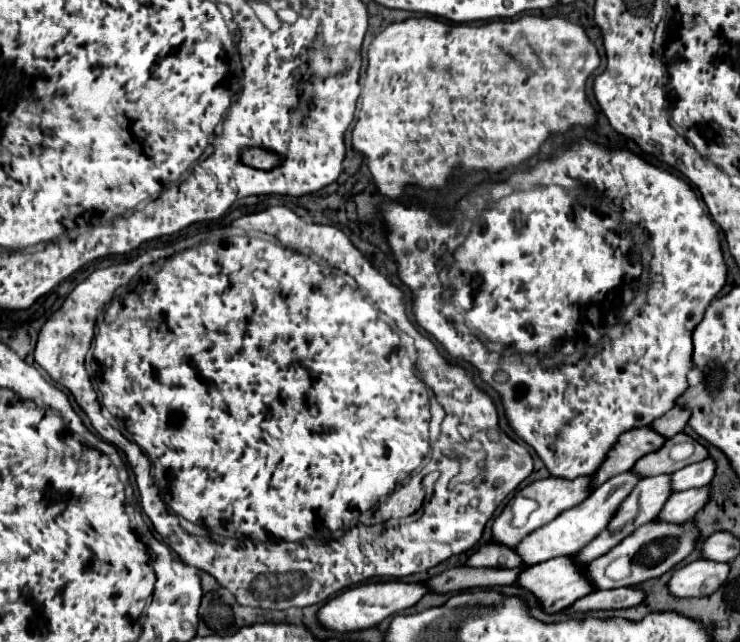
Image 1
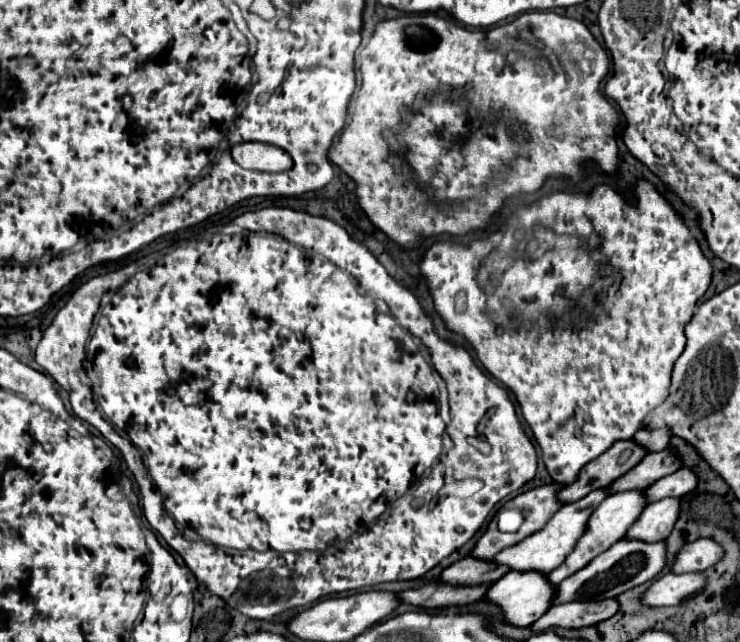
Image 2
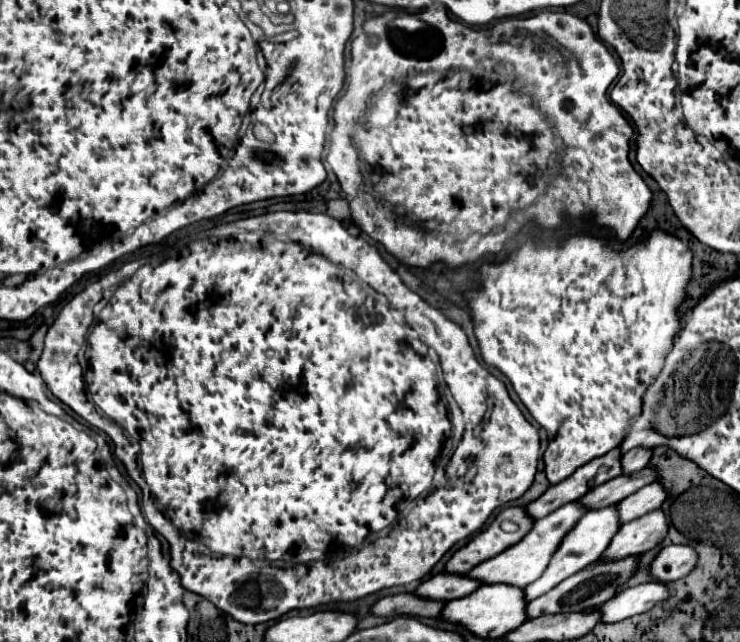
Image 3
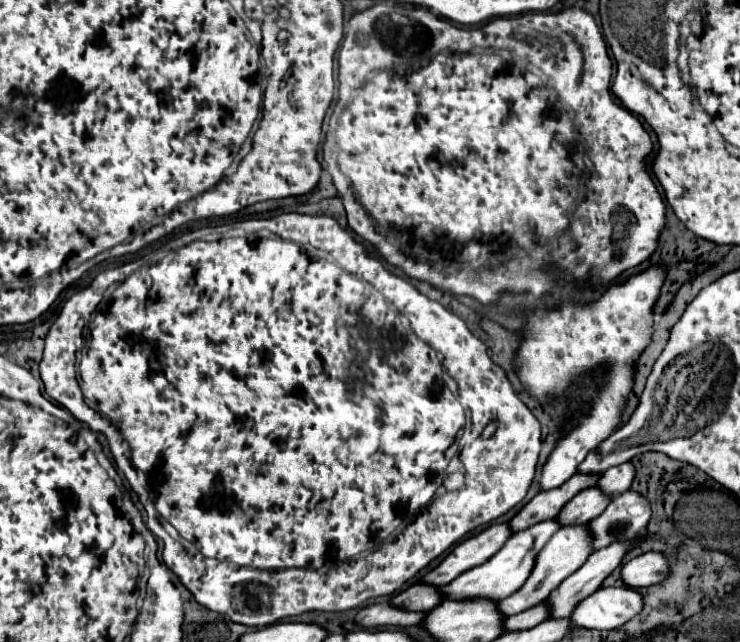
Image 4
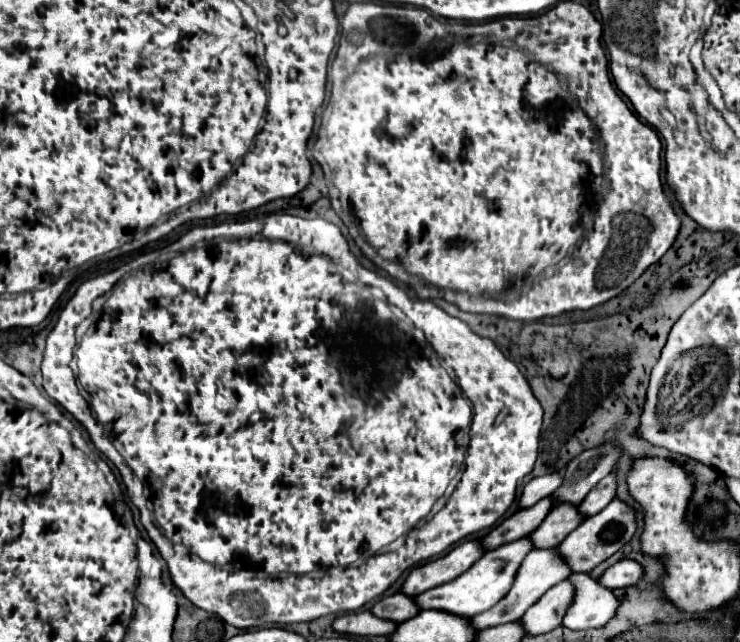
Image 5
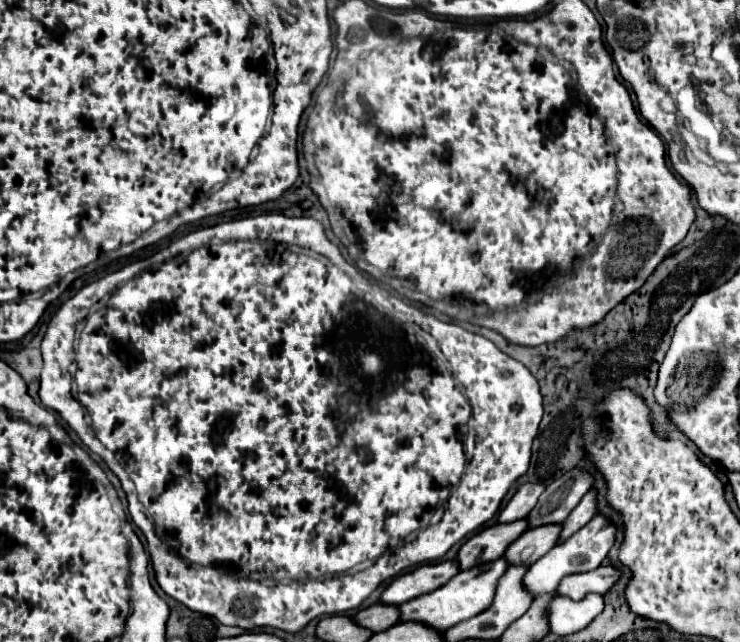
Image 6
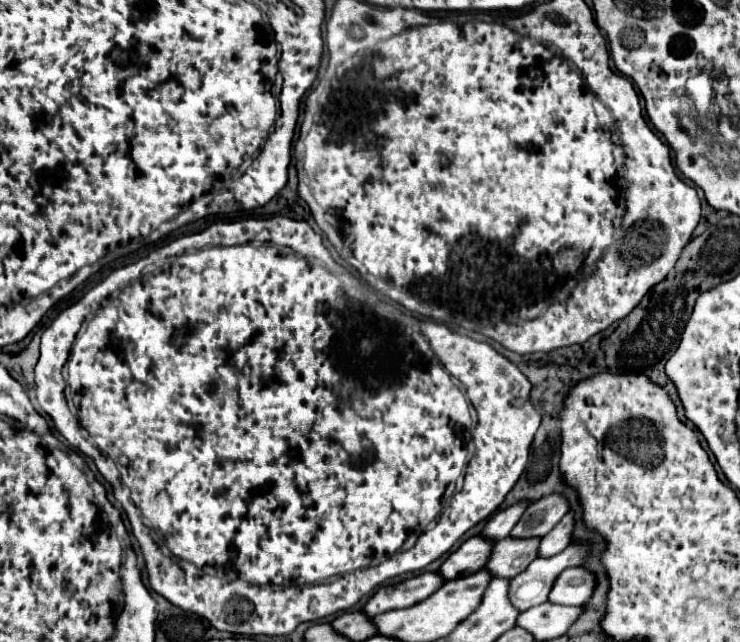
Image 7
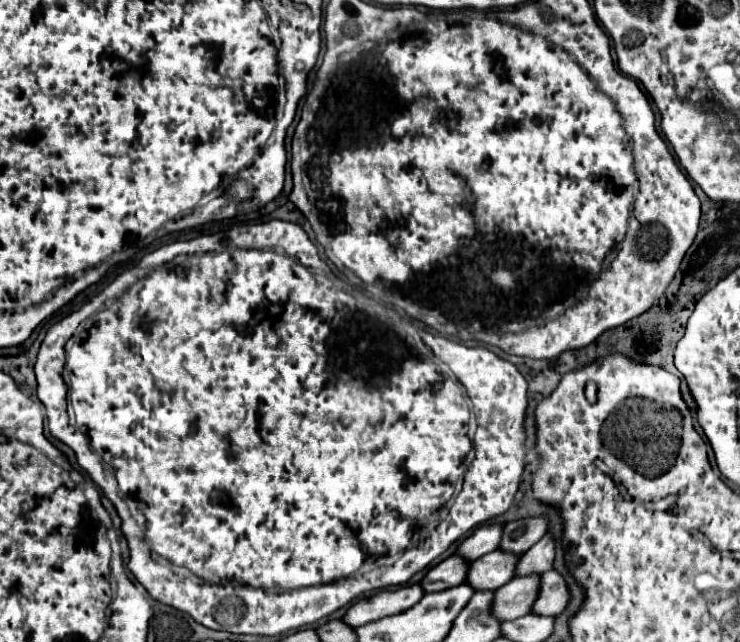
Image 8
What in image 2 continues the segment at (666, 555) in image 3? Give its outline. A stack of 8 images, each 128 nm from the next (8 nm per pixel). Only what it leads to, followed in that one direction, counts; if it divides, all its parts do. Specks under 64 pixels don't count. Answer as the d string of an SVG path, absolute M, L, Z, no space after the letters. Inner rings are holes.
M700 538L696 542L686 544L674 564L672 564L672 572L698 572L698 570L708 570L712 564L720 562L724 558L724 550L720 548L720 544L716 544L716 540L712 538Z

